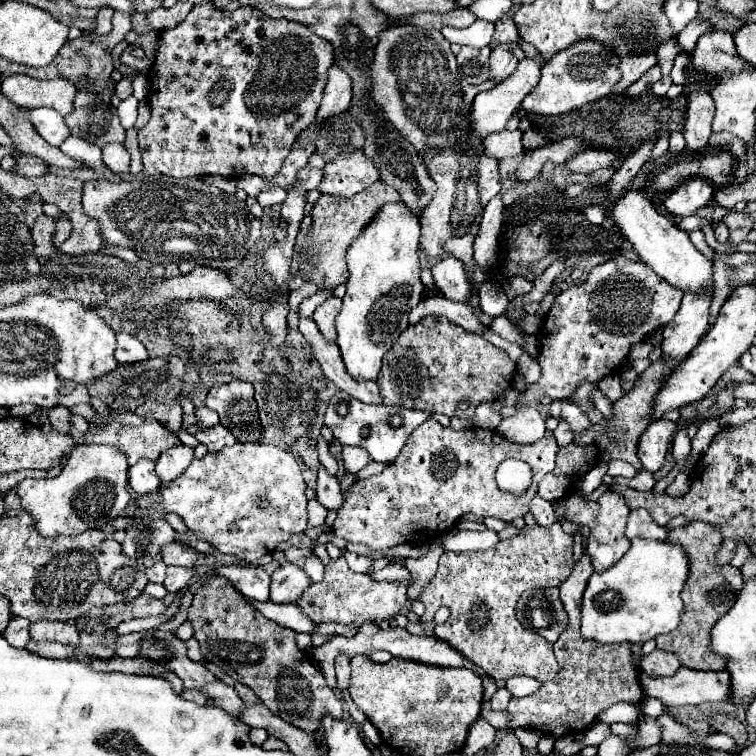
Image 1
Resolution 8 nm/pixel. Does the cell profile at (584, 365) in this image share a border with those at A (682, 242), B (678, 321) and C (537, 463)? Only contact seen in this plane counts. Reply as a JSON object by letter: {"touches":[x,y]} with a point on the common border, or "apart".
{"A":{"touches":[661,276]},"B":{"touches":[675,312]},"C":"apart"}

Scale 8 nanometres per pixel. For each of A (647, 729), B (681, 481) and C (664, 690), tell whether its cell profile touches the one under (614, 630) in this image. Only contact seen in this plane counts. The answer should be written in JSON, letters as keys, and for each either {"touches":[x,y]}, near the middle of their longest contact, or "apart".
{"A":"apart","B":"apart","C":"apart"}

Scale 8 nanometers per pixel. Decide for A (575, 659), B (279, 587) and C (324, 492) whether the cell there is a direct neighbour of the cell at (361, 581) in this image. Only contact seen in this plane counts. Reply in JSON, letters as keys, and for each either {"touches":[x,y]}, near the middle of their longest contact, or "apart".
{"A":"apart","B":{"touches":[303,592]},"C":"apart"}

